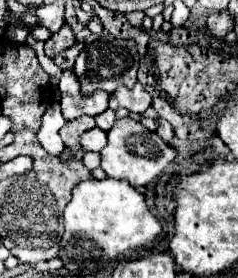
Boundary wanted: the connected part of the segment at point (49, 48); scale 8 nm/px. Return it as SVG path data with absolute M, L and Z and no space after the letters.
M64 24L64 26L60 28L60 32L56 32L56 34L52 36L52 40L48 40L48 42L44 44L44 50L46 50L46 54L48 54L50 58L54 58L54 56L60 54L62 50L74 46L74 42L76 42L76 36L74 36L72 28L70 28L68 24Z

